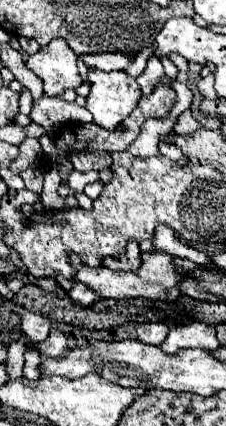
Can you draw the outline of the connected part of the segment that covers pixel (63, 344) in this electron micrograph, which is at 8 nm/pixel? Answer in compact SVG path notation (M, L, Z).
M53 326L53 330L49 332L49 338L47 338L45 342L31 342L31 340L29 340L27 344L29 344L29 346L37 346L43 356L53 356L53 358L57 358L57 356L61 356L61 354L65 352L65 348L67 348L67 338L65 338L65 334L63 334L59 328Z

